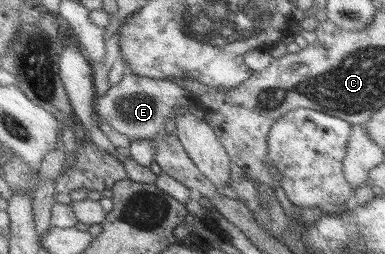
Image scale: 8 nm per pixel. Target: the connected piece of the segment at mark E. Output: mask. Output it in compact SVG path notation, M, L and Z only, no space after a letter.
M134 73L125 74L118 84L109 87L101 97L94 95L92 109L98 123L106 123L112 131L124 135L130 142L150 139L163 130L164 121L174 116L180 107L192 106L194 98L168 78L154 79L140 77Z

